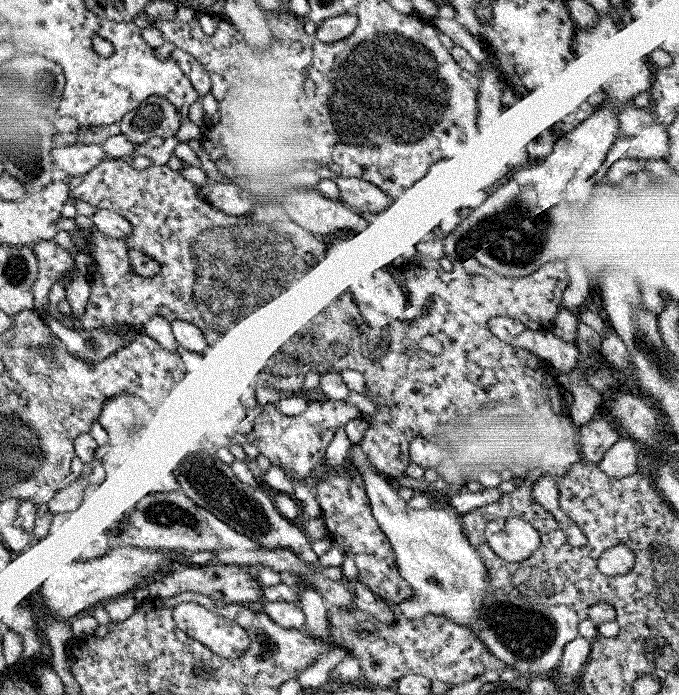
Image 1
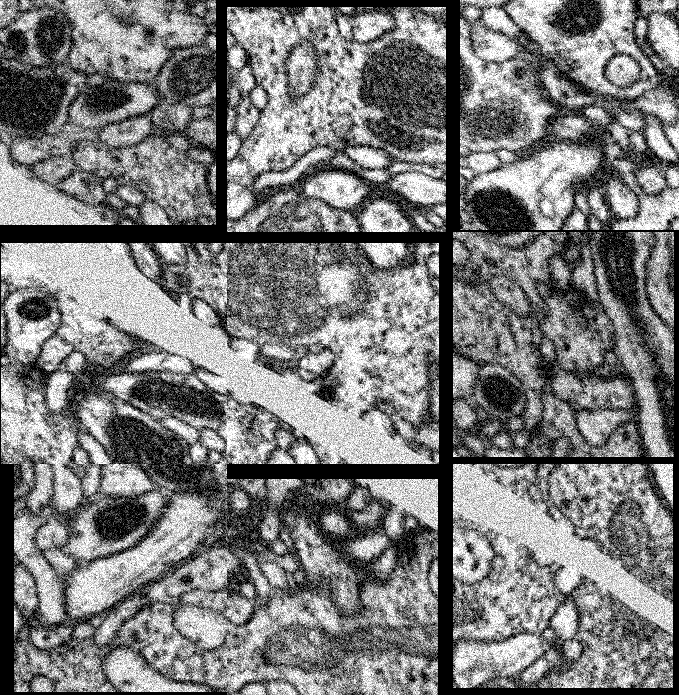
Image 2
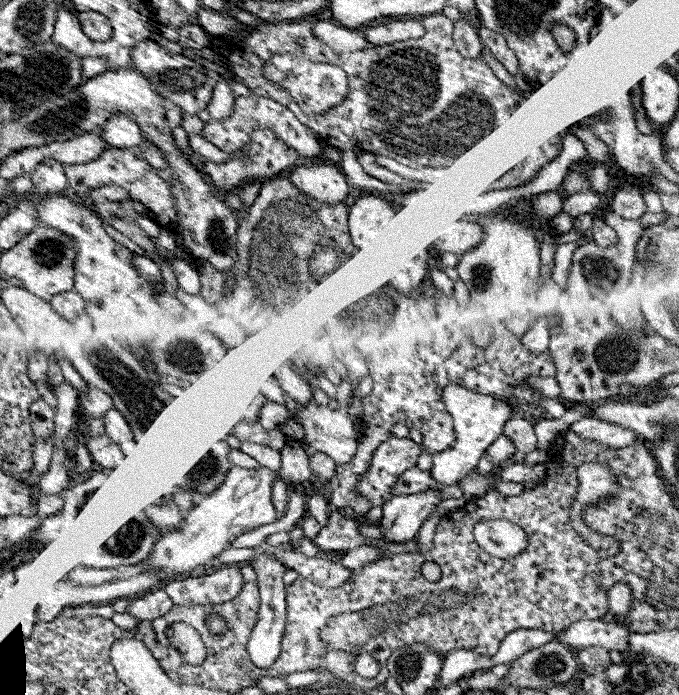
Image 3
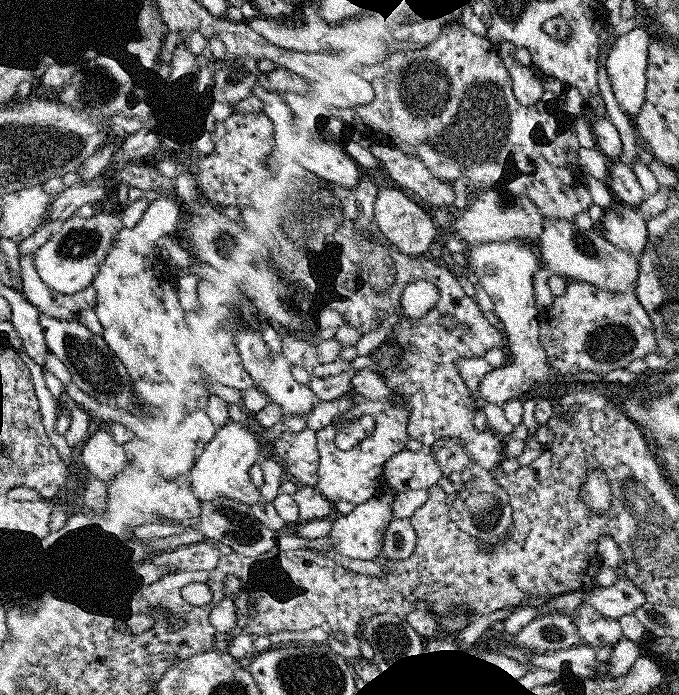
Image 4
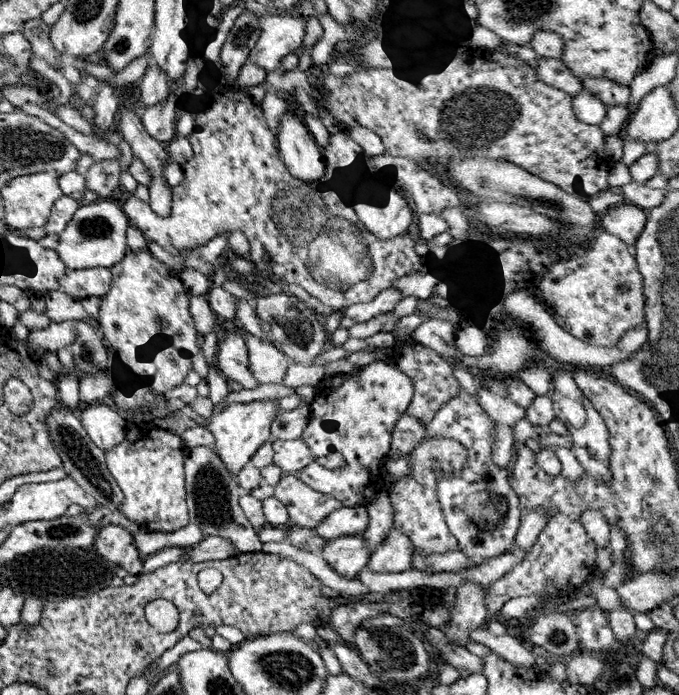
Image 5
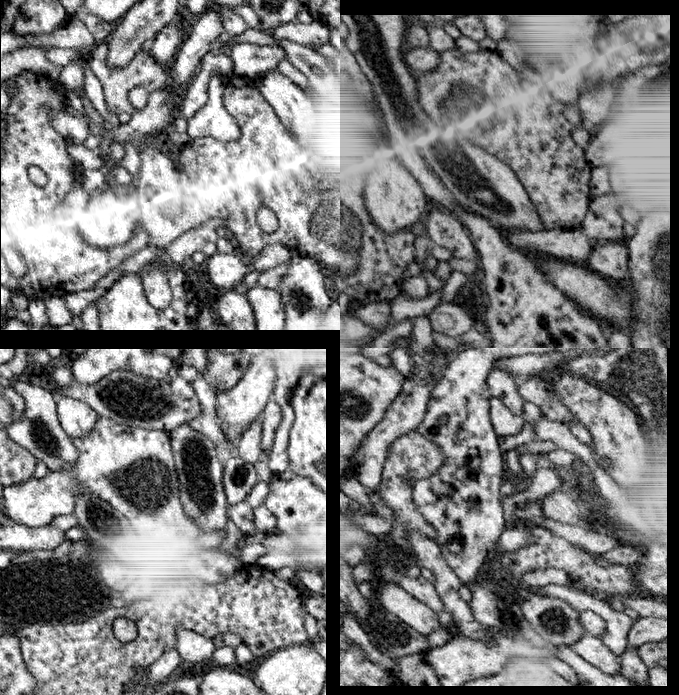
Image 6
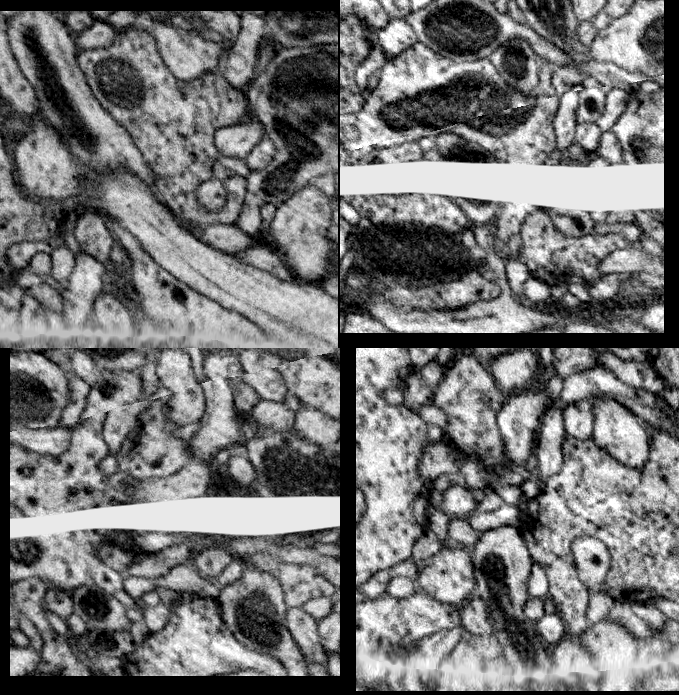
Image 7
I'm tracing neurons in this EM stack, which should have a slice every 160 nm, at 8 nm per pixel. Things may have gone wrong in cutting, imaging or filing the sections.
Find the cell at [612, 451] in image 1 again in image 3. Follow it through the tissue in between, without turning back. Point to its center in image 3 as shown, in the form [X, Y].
[595, 431]

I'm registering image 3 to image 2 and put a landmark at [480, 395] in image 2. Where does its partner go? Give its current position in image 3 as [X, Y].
[499, 440]

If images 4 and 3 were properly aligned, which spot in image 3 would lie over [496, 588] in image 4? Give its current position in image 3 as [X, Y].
[512, 605]

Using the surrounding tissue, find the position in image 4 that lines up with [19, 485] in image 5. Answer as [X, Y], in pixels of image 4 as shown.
[8, 503]

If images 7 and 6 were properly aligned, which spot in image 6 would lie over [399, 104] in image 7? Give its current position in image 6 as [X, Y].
[73, 473]

